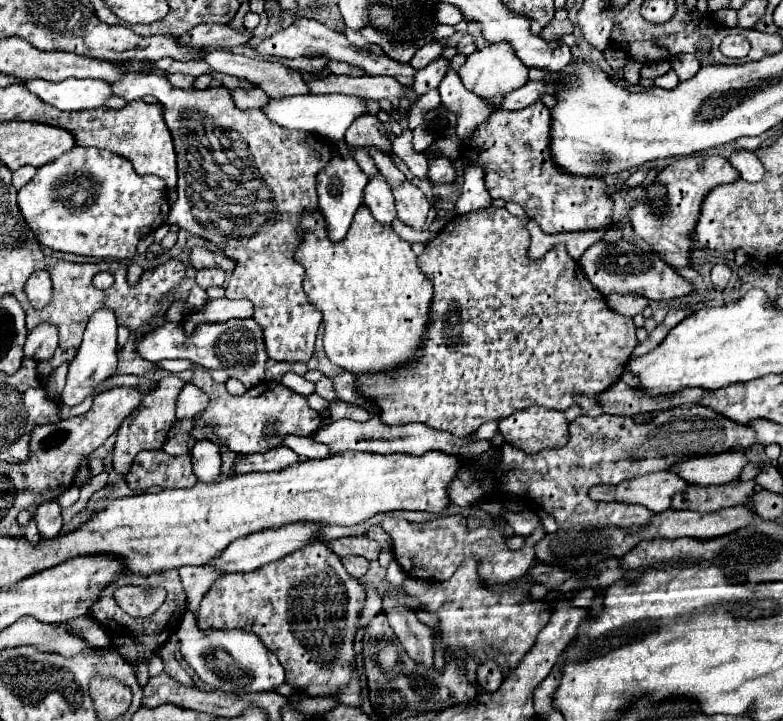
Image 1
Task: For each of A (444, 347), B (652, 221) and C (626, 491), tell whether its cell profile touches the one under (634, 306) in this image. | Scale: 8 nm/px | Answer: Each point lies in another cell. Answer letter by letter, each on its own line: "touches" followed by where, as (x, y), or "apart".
A: touches (615, 310)
B: apart
C: apart

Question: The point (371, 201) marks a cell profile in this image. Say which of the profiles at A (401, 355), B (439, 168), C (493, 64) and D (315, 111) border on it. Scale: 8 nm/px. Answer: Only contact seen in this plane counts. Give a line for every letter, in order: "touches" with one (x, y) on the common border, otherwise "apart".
A: touches (374, 216)
B: apart
C: apart
D: apart

